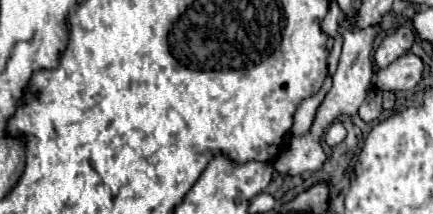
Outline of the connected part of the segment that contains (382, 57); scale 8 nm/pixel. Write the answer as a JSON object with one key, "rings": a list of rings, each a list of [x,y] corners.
{"rings":[[[400,27],[396,33],[386,35],[382,45],[376,49],[376,55],[374,55],[376,65],[388,67],[394,59],[408,53],[412,43],[414,43],[414,33],[412,33],[412,29],[406,29],[406,27]]]}

